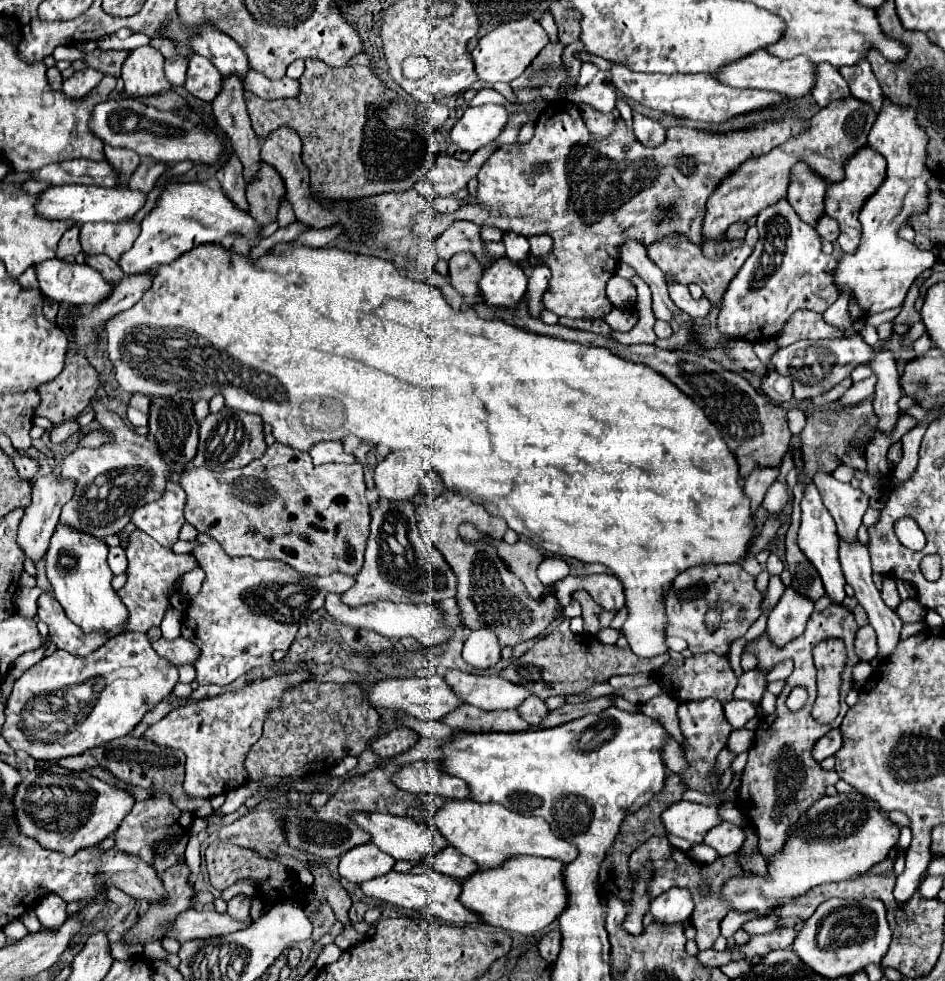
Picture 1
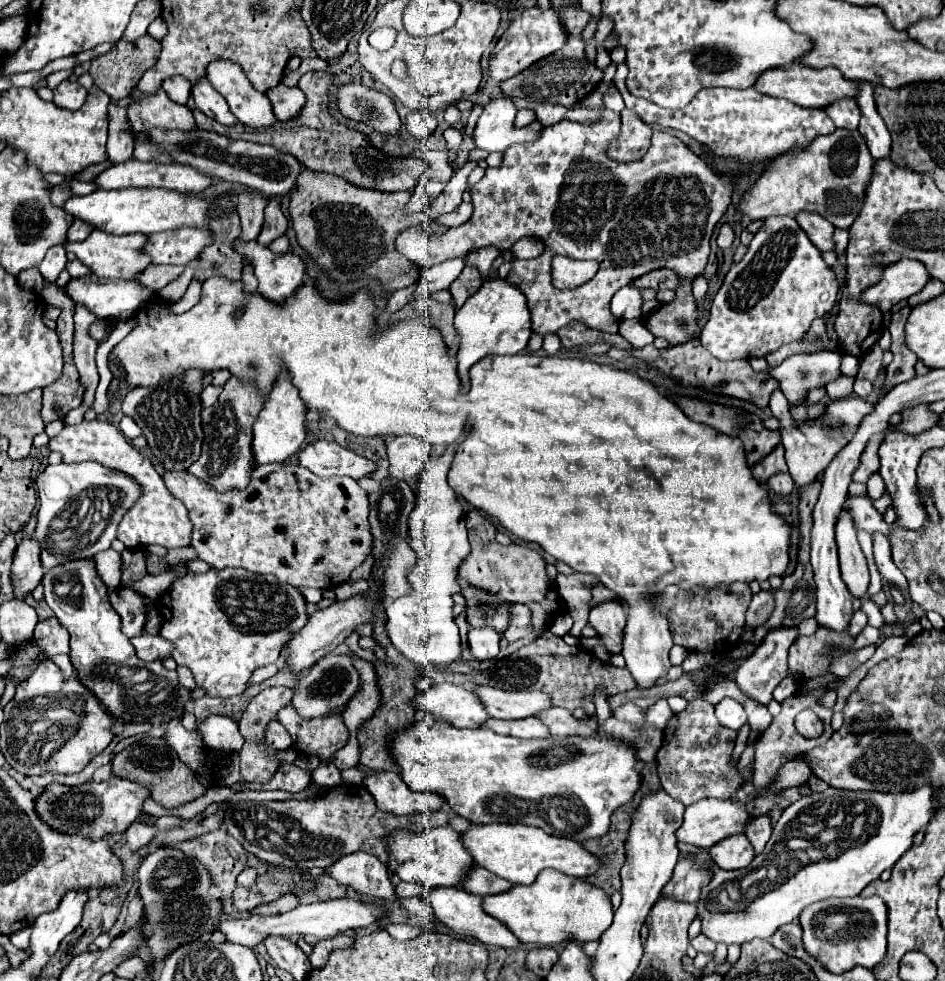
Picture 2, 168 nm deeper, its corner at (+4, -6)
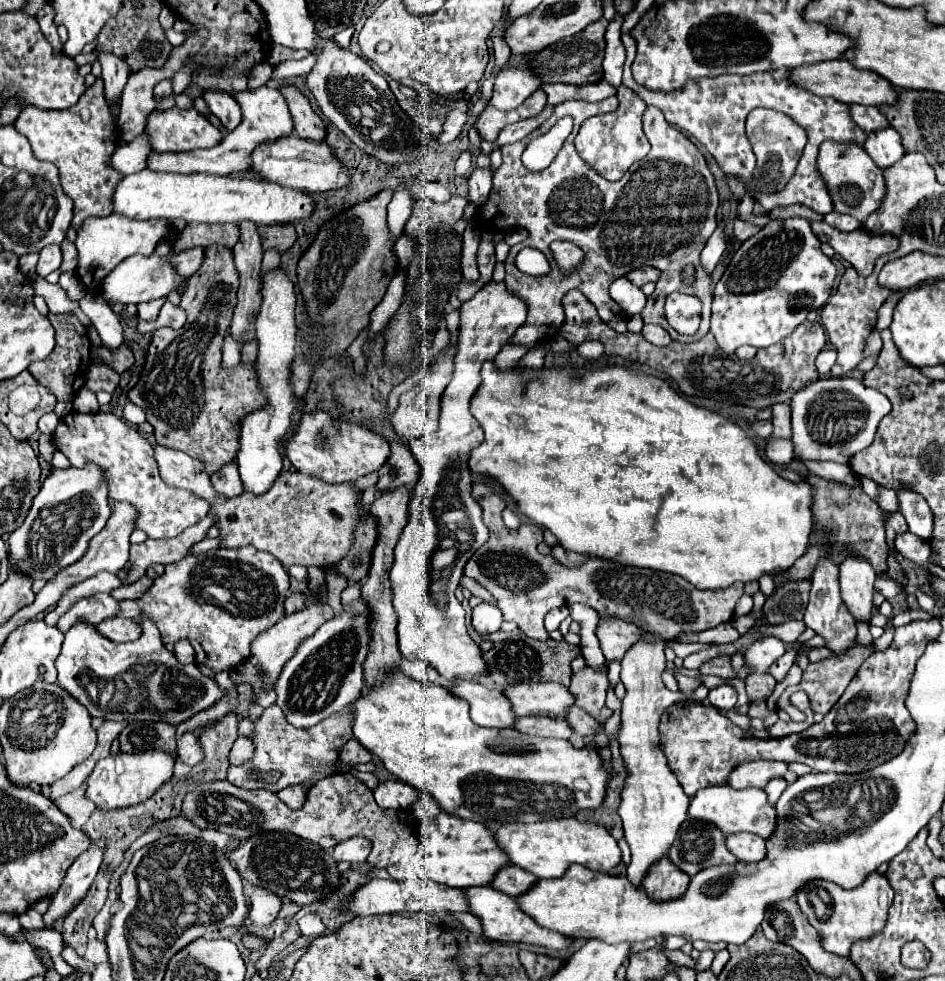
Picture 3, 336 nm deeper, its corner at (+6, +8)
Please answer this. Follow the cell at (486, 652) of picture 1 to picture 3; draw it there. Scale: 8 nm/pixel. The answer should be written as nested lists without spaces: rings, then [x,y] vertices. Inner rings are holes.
[[[483,602],[483,604],[473,608],[473,628],[477,634],[487,636],[487,634],[497,632],[501,622],[503,622],[503,616],[501,616],[501,610],[497,606]]]

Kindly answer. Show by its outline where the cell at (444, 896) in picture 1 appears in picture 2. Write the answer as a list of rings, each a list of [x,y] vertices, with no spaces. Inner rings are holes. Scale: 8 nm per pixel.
[[[435,888],[429,898],[427,898],[439,918],[441,924],[445,924],[447,928],[451,928],[457,934],[463,934],[467,938],[473,938],[481,944],[487,946],[497,946],[497,948],[517,948],[521,946],[519,938],[499,920],[491,918],[485,910],[483,910],[483,898],[465,892],[463,888]]]

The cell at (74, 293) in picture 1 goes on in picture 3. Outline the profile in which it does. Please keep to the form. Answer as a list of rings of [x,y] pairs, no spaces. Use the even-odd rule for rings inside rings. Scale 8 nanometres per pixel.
[[[157,254],[151,256],[129,256],[125,258],[119,266],[115,266],[101,282],[99,294],[107,302],[119,302],[119,304],[139,304],[139,302],[149,302],[161,296],[167,296],[171,290],[181,292],[183,280],[177,276],[175,270]]]

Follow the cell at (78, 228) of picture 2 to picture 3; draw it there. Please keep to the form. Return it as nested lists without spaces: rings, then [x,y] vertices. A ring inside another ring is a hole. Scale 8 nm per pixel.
[[[97,78],[93,86],[89,86],[79,102],[65,110],[43,110],[33,104],[27,104],[19,118],[15,120],[15,128],[27,136],[33,154],[39,160],[49,160],[59,168],[59,178],[63,192],[75,204],[75,216],[71,226],[77,230],[85,218],[89,216],[109,216],[113,212],[111,196],[113,186],[123,178],[119,172],[109,168],[109,160],[113,154],[113,144],[117,138],[117,126],[109,114],[109,104],[103,96],[103,80]]]

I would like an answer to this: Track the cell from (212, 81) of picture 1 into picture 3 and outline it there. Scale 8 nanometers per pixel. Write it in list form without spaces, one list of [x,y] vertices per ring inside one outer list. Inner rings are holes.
[[[205,90],[203,100],[207,102],[209,110],[223,122],[223,126],[227,130],[233,130],[239,126],[241,108],[237,106],[237,102],[233,100],[231,94],[227,94],[223,90]]]

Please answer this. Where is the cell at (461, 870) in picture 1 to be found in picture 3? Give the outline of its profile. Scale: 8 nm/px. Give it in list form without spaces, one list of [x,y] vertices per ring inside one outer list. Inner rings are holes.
[[[511,864],[495,872],[491,880],[491,888],[515,898],[517,894],[523,894],[525,890],[529,890],[529,886],[533,886],[535,880],[537,880],[535,874],[529,874],[527,870],[521,870],[519,866]]]

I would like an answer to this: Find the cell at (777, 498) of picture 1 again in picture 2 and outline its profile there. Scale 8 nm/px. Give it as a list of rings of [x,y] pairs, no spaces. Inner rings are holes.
[[[777,472],[777,476],[771,476],[767,480],[767,486],[769,486],[769,490],[773,490],[777,494],[783,494],[783,496],[791,494],[791,490],[795,488],[789,472]]]

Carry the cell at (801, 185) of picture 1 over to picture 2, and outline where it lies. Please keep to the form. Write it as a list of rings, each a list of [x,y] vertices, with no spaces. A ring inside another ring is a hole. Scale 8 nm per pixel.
[[[799,212],[797,214],[797,222],[799,226],[805,230],[805,234],[809,236],[809,240],[821,250],[821,252],[833,252],[835,242],[831,236],[831,222],[827,222],[825,218],[821,218],[815,212]]]

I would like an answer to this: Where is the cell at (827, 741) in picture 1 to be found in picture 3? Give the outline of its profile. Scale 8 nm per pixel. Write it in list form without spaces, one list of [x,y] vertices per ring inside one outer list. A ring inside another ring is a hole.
[[[755,760],[755,762],[745,762],[733,770],[729,778],[729,786],[737,790],[745,788],[765,788],[771,778],[783,776],[789,770],[787,762],[781,760]]]

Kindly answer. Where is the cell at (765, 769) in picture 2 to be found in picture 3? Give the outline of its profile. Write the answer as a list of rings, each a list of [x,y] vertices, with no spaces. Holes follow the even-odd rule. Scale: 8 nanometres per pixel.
[[[803,704],[805,712],[807,712],[807,720],[805,722],[783,722],[783,720],[777,720],[767,732],[771,738],[781,738],[781,736],[787,736],[787,734],[793,734],[793,732],[803,732],[807,730],[811,724],[813,724],[813,710],[809,708],[809,704]]]

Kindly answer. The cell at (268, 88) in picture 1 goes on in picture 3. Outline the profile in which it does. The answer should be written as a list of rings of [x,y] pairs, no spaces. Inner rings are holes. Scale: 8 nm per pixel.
[[[285,84],[279,90],[281,90],[283,98],[289,104],[289,112],[293,116],[293,124],[295,124],[297,136],[307,138],[307,140],[323,142],[325,140],[325,124],[313,112],[313,108],[309,104],[309,98],[297,86],[291,86],[291,84]]]

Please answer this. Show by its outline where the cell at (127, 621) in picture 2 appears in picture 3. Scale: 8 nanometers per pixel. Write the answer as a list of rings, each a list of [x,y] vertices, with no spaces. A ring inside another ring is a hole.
[[[95,594],[91,598],[85,598],[73,604],[67,610],[67,614],[61,616],[61,620],[57,622],[57,628],[61,632],[67,632],[75,622],[79,622],[79,618],[89,624],[99,624],[105,618],[117,616],[119,610],[121,610],[121,602],[117,598],[113,598],[111,594]]]

